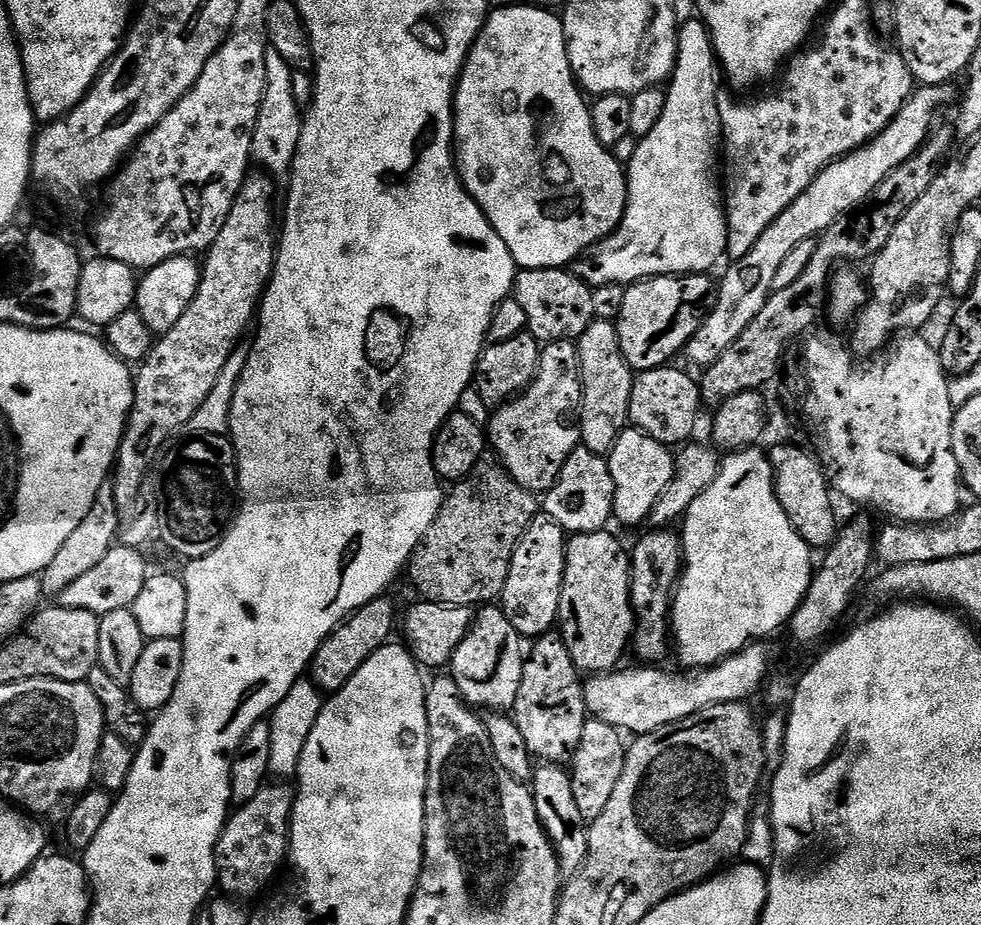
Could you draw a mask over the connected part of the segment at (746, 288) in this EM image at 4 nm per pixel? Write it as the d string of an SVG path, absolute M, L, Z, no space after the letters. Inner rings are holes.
M951 83L930 84L920 86L913 91L912 96L902 106L902 110L869 142L861 148L856 148L845 156L835 160L833 164L827 164L824 169L810 182L810 186L790 206L778 216L772 225L754 242L754 246L740 260L731 261L727 266L728 273L724 281L718 284L718 299L711 305L710 311L704 317L704 324L690 338L690 342L684 348L683 355L688 356L692 364L697 364L700 370L706 370L734 342L738 342L738 334L758 318L758 310L766 306L768 297L772 295L774 286L774 274L778 274L778 266L782 266L782 258L794 250L802 242L819 237L838 218L847 216L858 207L861 207L875 193L876 187L886 179L891 172L898 170L902 162L910 159L919 148L928 140L934 121L932 115L939 108L944 108L948 103L955 101L958 92L952 89ZM824 211L820 220L816 220L816 212ZM720 296L720 301L719 300Z

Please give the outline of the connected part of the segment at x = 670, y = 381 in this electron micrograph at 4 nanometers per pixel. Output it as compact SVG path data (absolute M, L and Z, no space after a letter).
M677 366L641 372L632 381L628 420L650 438L669 446L680 446L696 428L696 415L702 409L700 385Z

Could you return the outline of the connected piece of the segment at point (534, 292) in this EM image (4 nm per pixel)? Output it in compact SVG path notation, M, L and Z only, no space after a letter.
M526 268L514 276L514 298L526 314L528 331L541 345L559 340L579 341L580 335L597 319L593 289L575 271L562 268Z

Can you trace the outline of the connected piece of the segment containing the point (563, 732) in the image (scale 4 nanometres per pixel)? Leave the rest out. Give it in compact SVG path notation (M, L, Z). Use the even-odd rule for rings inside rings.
M545 634L533 644L536 645L527 653L518 698L510 715L537 761L564 766L578 750L582 726L590 719L584 705L584 680L559 635Z

